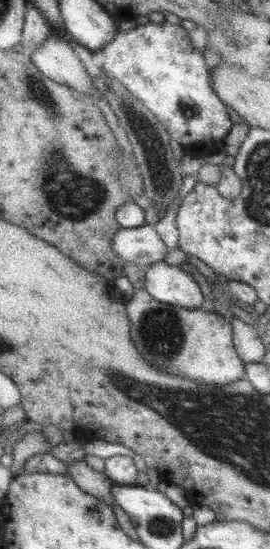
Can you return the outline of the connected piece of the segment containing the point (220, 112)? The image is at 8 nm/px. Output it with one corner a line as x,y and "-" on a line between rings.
165,21
162,24
148,22
126,31
117,30
110,39
100,51
103,59
102,71
122,82
126,90
148,108
168,136
180,144
184,153
197,156
199,152
203,152
203,156
206,156
223,146
223,139
232,128
231,119
225,104
212,90
202,52
192,48
188,33
180,24
174,26

